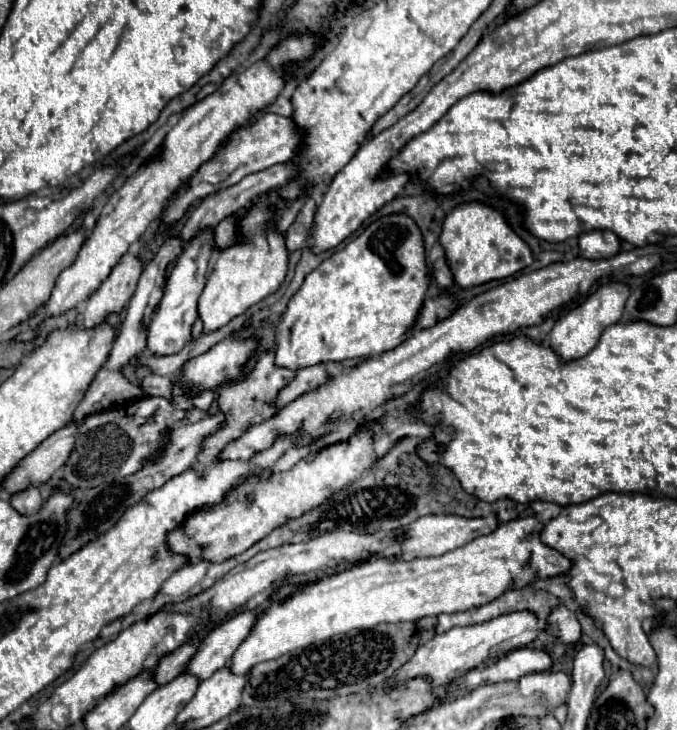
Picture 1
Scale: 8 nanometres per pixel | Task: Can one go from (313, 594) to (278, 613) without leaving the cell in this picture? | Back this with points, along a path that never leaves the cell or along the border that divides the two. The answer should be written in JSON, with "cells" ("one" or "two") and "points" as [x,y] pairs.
{"cells":"one","points":[[296,602]]}

